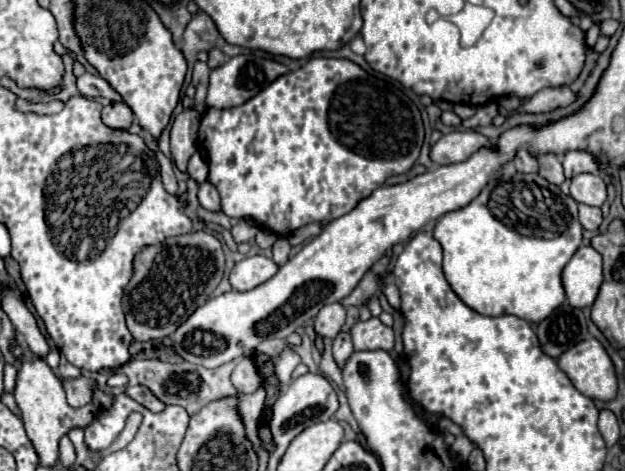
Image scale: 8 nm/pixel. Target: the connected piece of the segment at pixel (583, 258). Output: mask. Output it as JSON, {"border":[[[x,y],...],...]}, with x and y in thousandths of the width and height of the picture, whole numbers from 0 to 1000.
{"border":[[[930,522],[901,569],[898,599],[917,654],[946,650],[965,599],[962,539],[949,522]]]}

